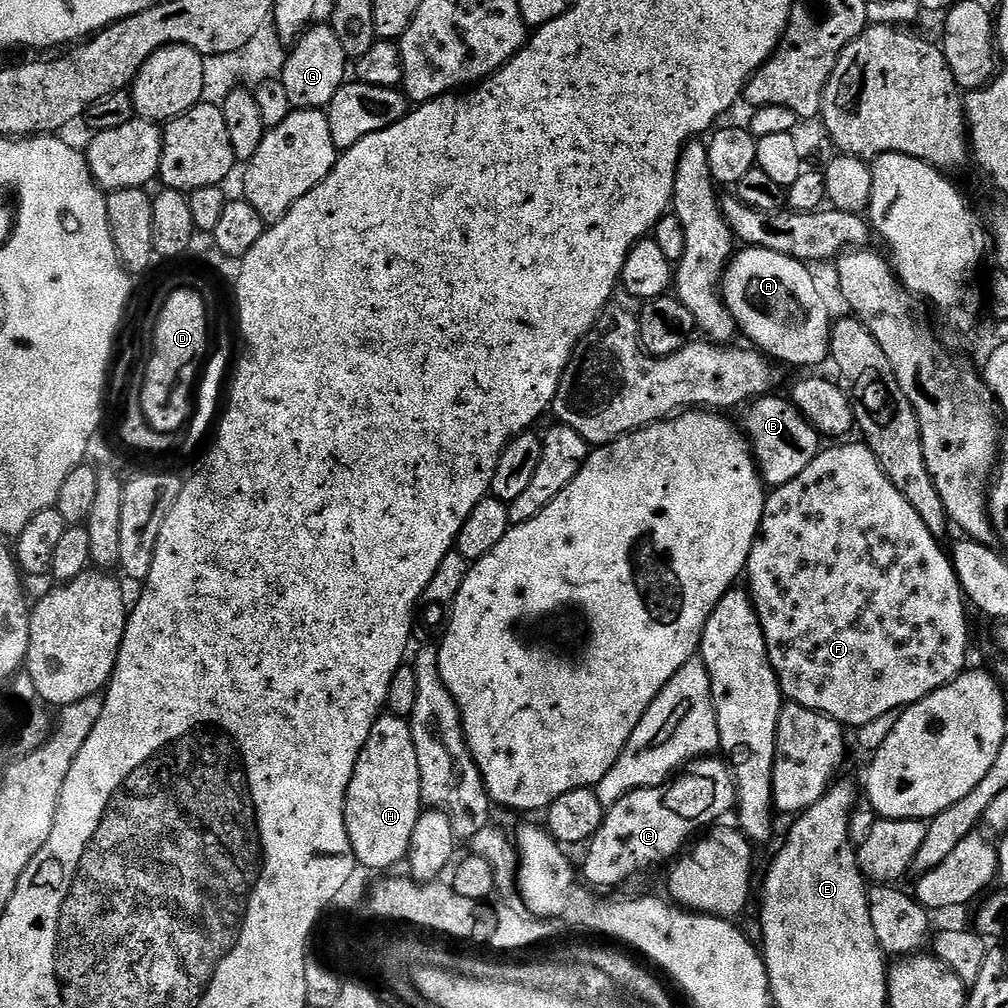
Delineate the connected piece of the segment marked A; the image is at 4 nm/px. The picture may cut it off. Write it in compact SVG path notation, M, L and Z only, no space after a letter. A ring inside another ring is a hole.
M746 246L740 251L733 255L722 281L724 304L735 318L737 325L753 340L751 343L773 361L781 365L793 364L796 368L808 368L804 370L819 369L816 367L823 360L825 363L831 353L832 319L815 288L816 280L811 276L809 267L801 260L762 247Z

